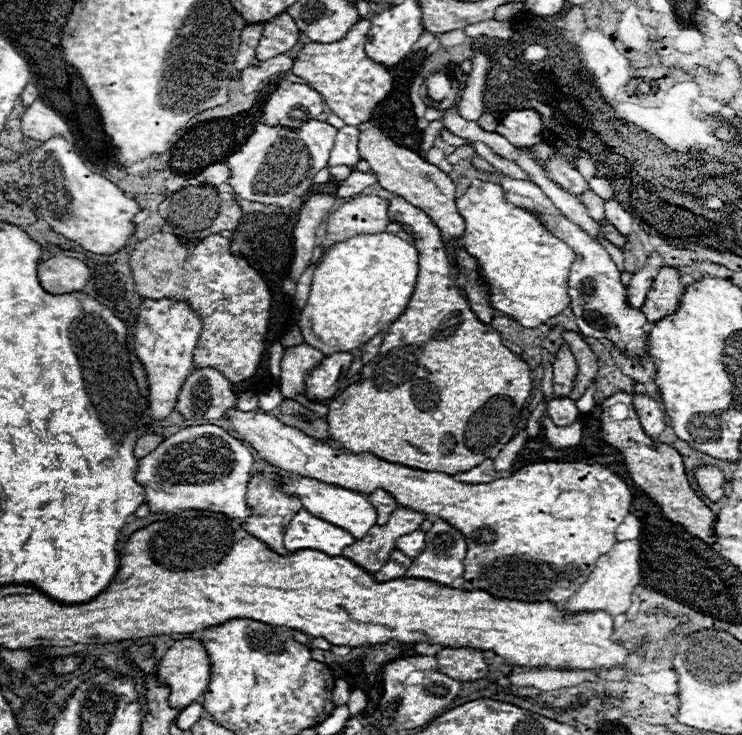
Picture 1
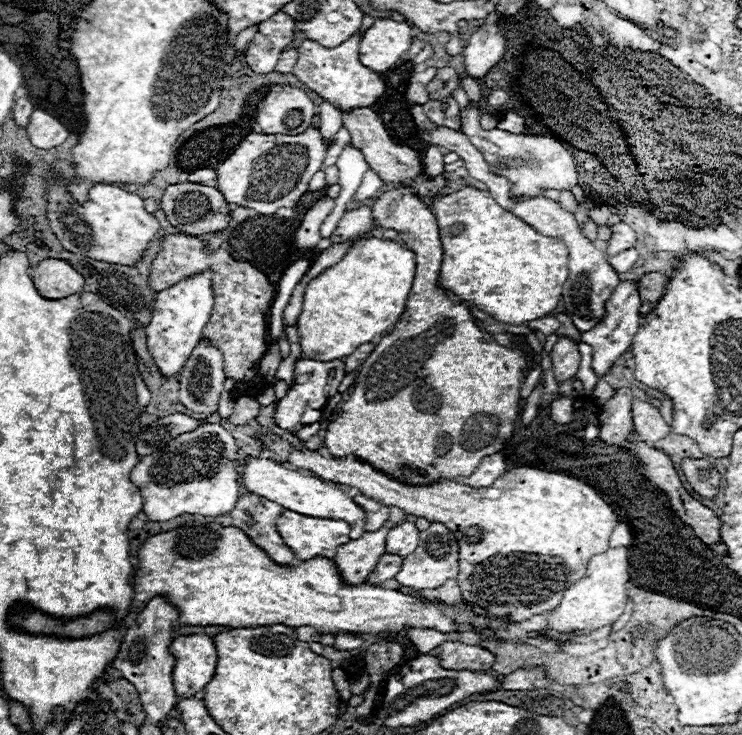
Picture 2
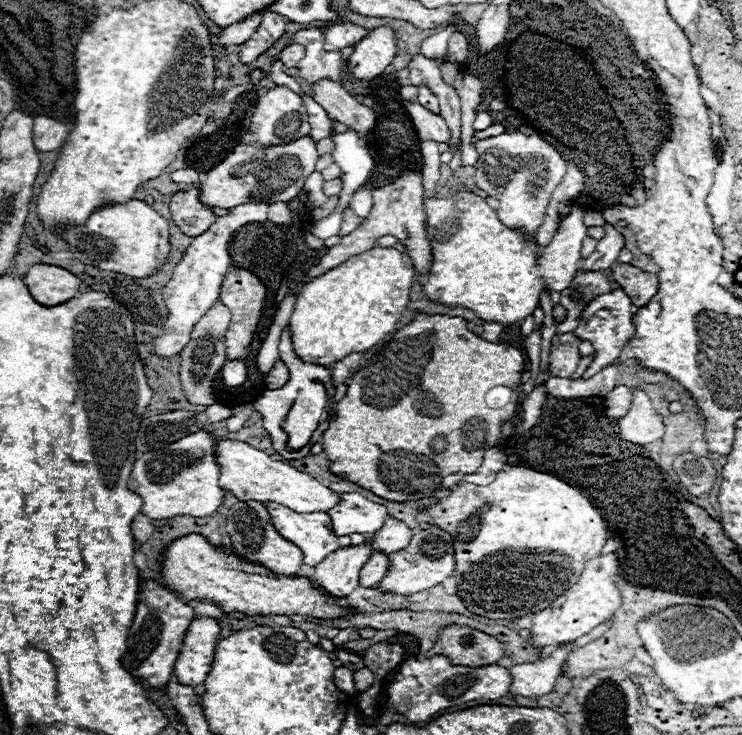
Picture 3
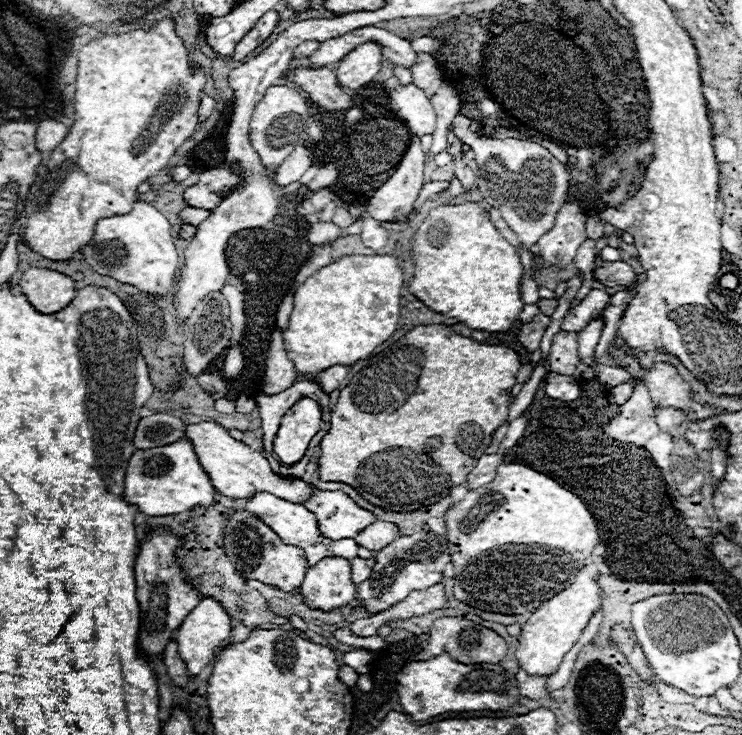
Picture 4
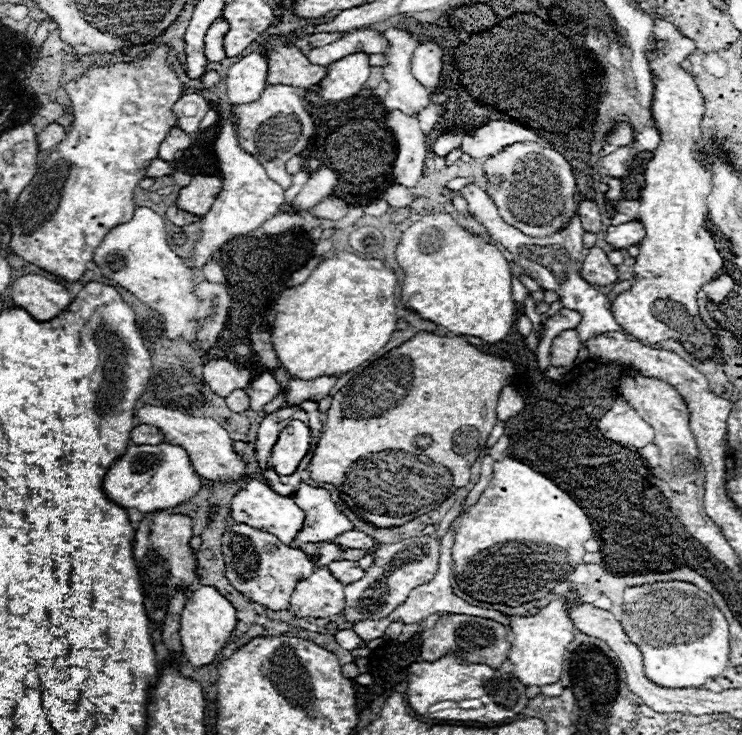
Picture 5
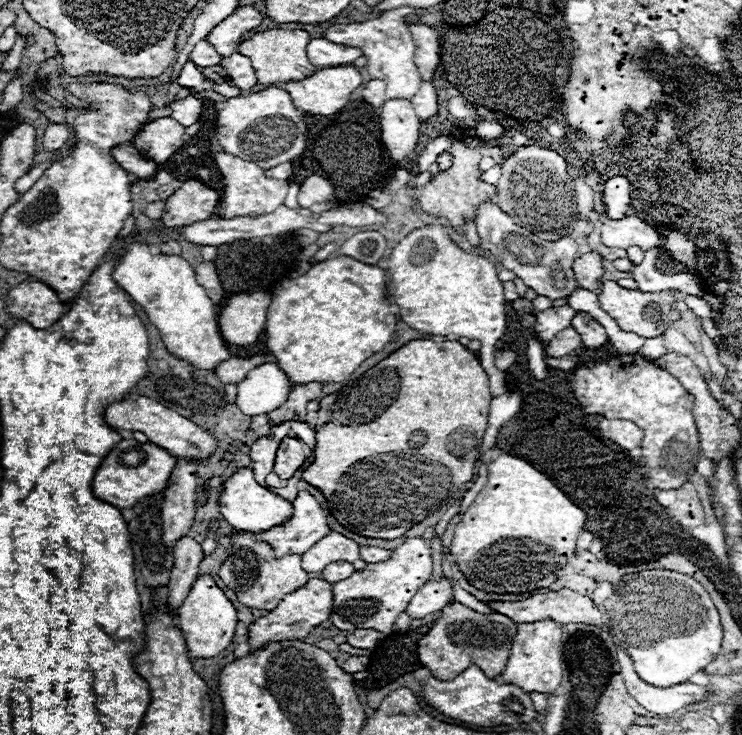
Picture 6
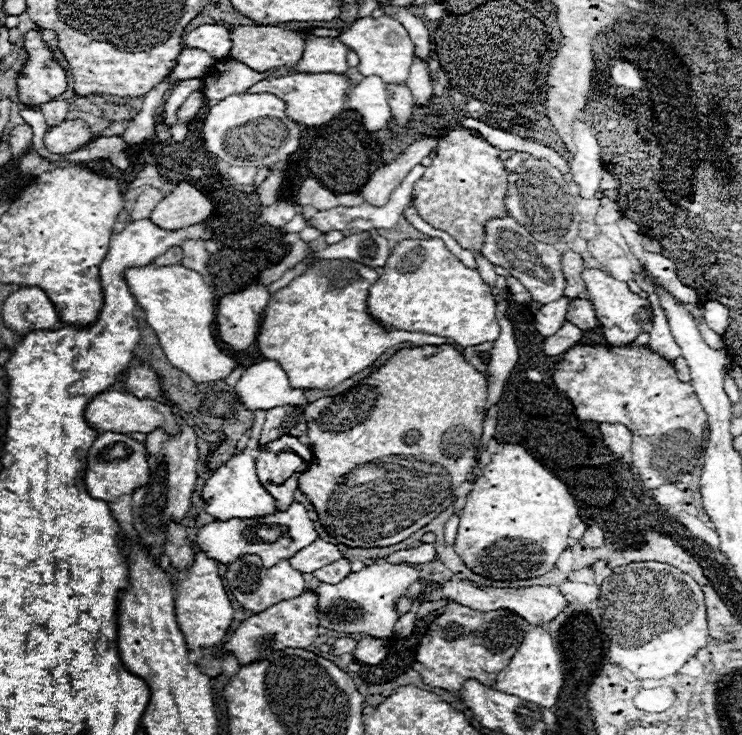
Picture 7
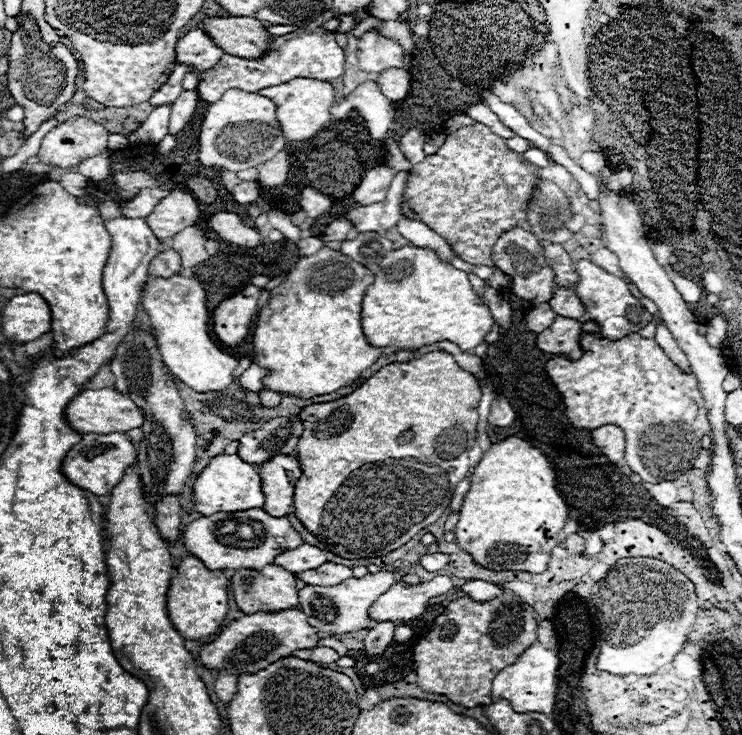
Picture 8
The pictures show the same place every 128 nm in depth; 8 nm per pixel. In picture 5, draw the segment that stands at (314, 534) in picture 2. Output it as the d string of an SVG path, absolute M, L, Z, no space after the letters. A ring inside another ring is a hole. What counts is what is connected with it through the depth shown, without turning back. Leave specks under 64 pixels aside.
M248 480L248 484L232 498L232 518L236 522L244 522L258 530L270 532L276 538L280 538L284 544L294 542L296 534L304 528L304 512L296 506L294 498L280 496L274 490L270 490L270 486L258 480ZM318 542L318 544L304 544L300 546L308 556L314 556L318 558L314 568L320 568L320 566L326 566L330 562L336 562L336 560L352 560L352 562L358 562L360 556L364 554L364 550L340 550L338 544L334 542Z

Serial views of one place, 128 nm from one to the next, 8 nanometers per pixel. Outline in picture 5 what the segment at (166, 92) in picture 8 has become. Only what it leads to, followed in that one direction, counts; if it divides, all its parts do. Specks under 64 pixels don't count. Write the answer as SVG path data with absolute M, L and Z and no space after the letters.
M224 18L218 20L218 22L214 22L208 28L206 38L204 38L204 42L206 42L206 60L208 62L220 62L222 58L226 58L226 52L224 52L224 36L226 36L228 28L230 28L230 24Z

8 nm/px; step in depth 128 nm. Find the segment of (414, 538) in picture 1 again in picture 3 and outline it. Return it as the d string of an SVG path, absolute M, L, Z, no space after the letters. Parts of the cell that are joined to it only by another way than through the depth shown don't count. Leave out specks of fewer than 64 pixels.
M388 518L384 526L374 534L374 548L384 554L398 552L400 548L406 548L412 540L412 528L408 528L402 520Z

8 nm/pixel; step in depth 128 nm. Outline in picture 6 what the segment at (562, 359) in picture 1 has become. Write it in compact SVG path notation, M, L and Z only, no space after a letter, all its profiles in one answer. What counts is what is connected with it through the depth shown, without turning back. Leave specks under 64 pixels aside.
M570 326L570 328L564 328L564 332L554 336L554 340L548 346L548 354L554 356L554 358L562 358L562 356L572 354L578 348L582 348L580 334Z

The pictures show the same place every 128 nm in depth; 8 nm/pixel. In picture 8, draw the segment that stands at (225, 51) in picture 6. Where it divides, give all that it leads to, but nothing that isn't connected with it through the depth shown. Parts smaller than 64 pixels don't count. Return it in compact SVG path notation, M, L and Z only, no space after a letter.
M202 28L186 32L176 44L176 60L194 66L196 74L216 66L222 54L224 50Z

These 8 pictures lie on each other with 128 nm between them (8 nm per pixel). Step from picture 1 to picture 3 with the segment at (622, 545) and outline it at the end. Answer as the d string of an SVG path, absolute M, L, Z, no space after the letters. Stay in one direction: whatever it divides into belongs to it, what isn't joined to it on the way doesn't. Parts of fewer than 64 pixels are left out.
M614 552L588 560L578 582L570 590L566 590L560 598L556 598L546 610L534 614L534 626L530 630L532 644L538 650L558 648L558 644L572 642L588 634L592 628L608 622L622 604L622 596L614 584L614 576L618 574L620 574L620 560Z

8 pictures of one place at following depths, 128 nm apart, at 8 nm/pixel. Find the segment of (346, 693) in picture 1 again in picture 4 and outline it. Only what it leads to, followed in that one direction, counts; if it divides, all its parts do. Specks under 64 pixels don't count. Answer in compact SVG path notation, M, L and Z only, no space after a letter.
M342 666L338 676L340 676L340 682L346 684L348 688L352 688L356 684L356 680L358 680L358 672L354 672L350 666Z

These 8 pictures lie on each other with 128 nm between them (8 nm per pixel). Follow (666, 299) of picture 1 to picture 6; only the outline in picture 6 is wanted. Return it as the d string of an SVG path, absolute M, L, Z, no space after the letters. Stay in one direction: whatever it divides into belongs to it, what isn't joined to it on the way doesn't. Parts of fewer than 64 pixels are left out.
M588 252L580 258L576 258L572 268L574 268L574 276L576 276L576 282L580 284L580 288L596 290L600 286L602 276L604 276L604 264L602 264L602 256L598 252Z

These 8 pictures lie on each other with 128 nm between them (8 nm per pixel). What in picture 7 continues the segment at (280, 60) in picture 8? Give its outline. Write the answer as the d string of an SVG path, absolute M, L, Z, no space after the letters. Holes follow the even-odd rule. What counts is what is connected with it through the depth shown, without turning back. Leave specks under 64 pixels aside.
M310 36L304 44L304 56L292 72L336 72L344 74L348 48L336 38ZM226 60L226 62L216 62L216 66L206 74L204 78L204 96L208 100L222 100L224 96L236 94L236 92L246 92L252 84L278 76L278 72L254 72L252 68L236 62L236 60Z

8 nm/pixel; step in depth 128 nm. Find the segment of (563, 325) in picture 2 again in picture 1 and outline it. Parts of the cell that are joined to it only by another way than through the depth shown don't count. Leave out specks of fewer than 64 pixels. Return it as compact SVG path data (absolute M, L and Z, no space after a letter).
M564 332L562 336L564 336L566 344L570 346L572 354L576 356L576 360L578 360L578 376L576 376L572 396L570 396L576 402L586 392L586 388L594 382L596 372L598 372L598 358L590 350L590 346L582 340L582 336L578 336L574 332Z

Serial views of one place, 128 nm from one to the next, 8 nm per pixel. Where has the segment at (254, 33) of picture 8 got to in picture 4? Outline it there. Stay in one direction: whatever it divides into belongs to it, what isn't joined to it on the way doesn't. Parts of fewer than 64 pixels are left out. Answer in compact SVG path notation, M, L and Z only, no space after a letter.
M300 68L294 70L288 78L294 84L302 86L302 90L310 94L310 100L320 108L338 112L348 110L352 106L352 96L344 92L344 88L338 84L336 72L332 72L330 68Z

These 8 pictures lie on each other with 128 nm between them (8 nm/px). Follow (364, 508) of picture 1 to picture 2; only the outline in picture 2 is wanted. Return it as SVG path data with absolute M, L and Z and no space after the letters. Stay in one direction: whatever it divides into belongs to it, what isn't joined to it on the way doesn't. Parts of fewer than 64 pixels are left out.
M250 458L250 460L246 460L246 464L242 468L242 484L244 484L244 490L264 496L264 498L284 506L286 510L294 510L294 512L300 512L306 516L324 516L324 518L348 522L351 528L349 535L351 539L358 539L364 534L364 520L366 520L364 510L354 502L354 498L350 498L344 490L336 488L330 482L322 482L320 478L314 478L300 470L290 470L288 466L276 464L274 460Z

